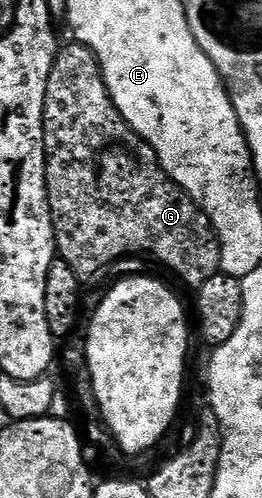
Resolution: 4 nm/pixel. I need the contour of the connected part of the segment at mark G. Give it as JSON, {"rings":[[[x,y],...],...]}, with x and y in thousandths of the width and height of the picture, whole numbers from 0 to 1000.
{"rings":[[[271,86],[225,100],[214,108],[214,124],[191,143],[191,159],[176,167],[176,207],[168,209],[168,325],[176,327],[176,376],[183,378],[183,406],[198,426],[198,446],[214,466],[214,506],[225,522],[267,528],[282,536],[282,552],[298,552],[309,568],[336,568],[347,556],[366,556],[408,532],[439,528],[454,516],[473,516],[485,508],[569,508],[580,516],[599,516],[634,538],[656,548],[676,548],[710,570],[729,576],[756,576],[786,568],[817,550],[840,546],[840,490],[832,472],[786,432],[786,424],[763,420],[763,410],[721,392],[691,371],[664,367],[649,351],[611,331],[603,311],[573,287],[546,283],[473,245],[473,233],[435,215],[420,199],[420,183],[405,175],[397,155],[382,147],[382,129],[359,110],[359,102],[340,90]]]}

